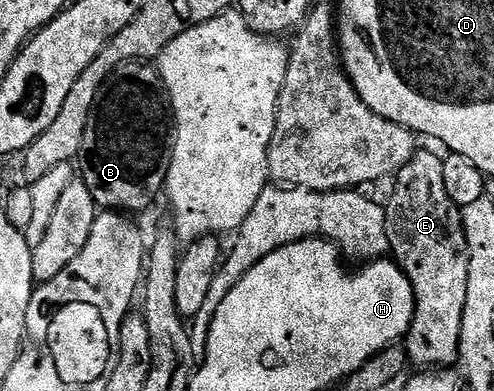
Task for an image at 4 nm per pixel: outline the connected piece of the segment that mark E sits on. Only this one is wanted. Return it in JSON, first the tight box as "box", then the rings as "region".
{"box":[385,150,469,370],"region":[[[418,150],[414,152],[413,157],[407,162],[407,166],[403,166],[401,171],[397,173],[395,177],[395,183],[397,185],[393,188],[393,197],[387,200],[385,204],[385,217],[387,218],[387,242],[389,243],[389,251],[391,253],[392,259],[398,264],[403,270],[403,274],[407,274],[407,278],[411,282],[411,290],[415,294],[415,314],[413,315],[413,321],[409,327],[409,332],[405,336],[403,341],[403,347],[407,355],[409,355],[409,364],[415,366],[418,364],[418,369],[421,370],[444,370],[457,363],[457,351],[461,345],[461,331],[463,330],[463,310],[467,306],[467,274],[469,273],[469,247],[467,246],[467,238],[465,237],[465,231],[463,230],[463,222],[461,221],[461,209],[457,207],[456,204],[451,202],[451,198],[447,198],[447,186],[443,186],[443,159],[440,155],[436,156],[433,152],[424,152],[424,150]]]}

